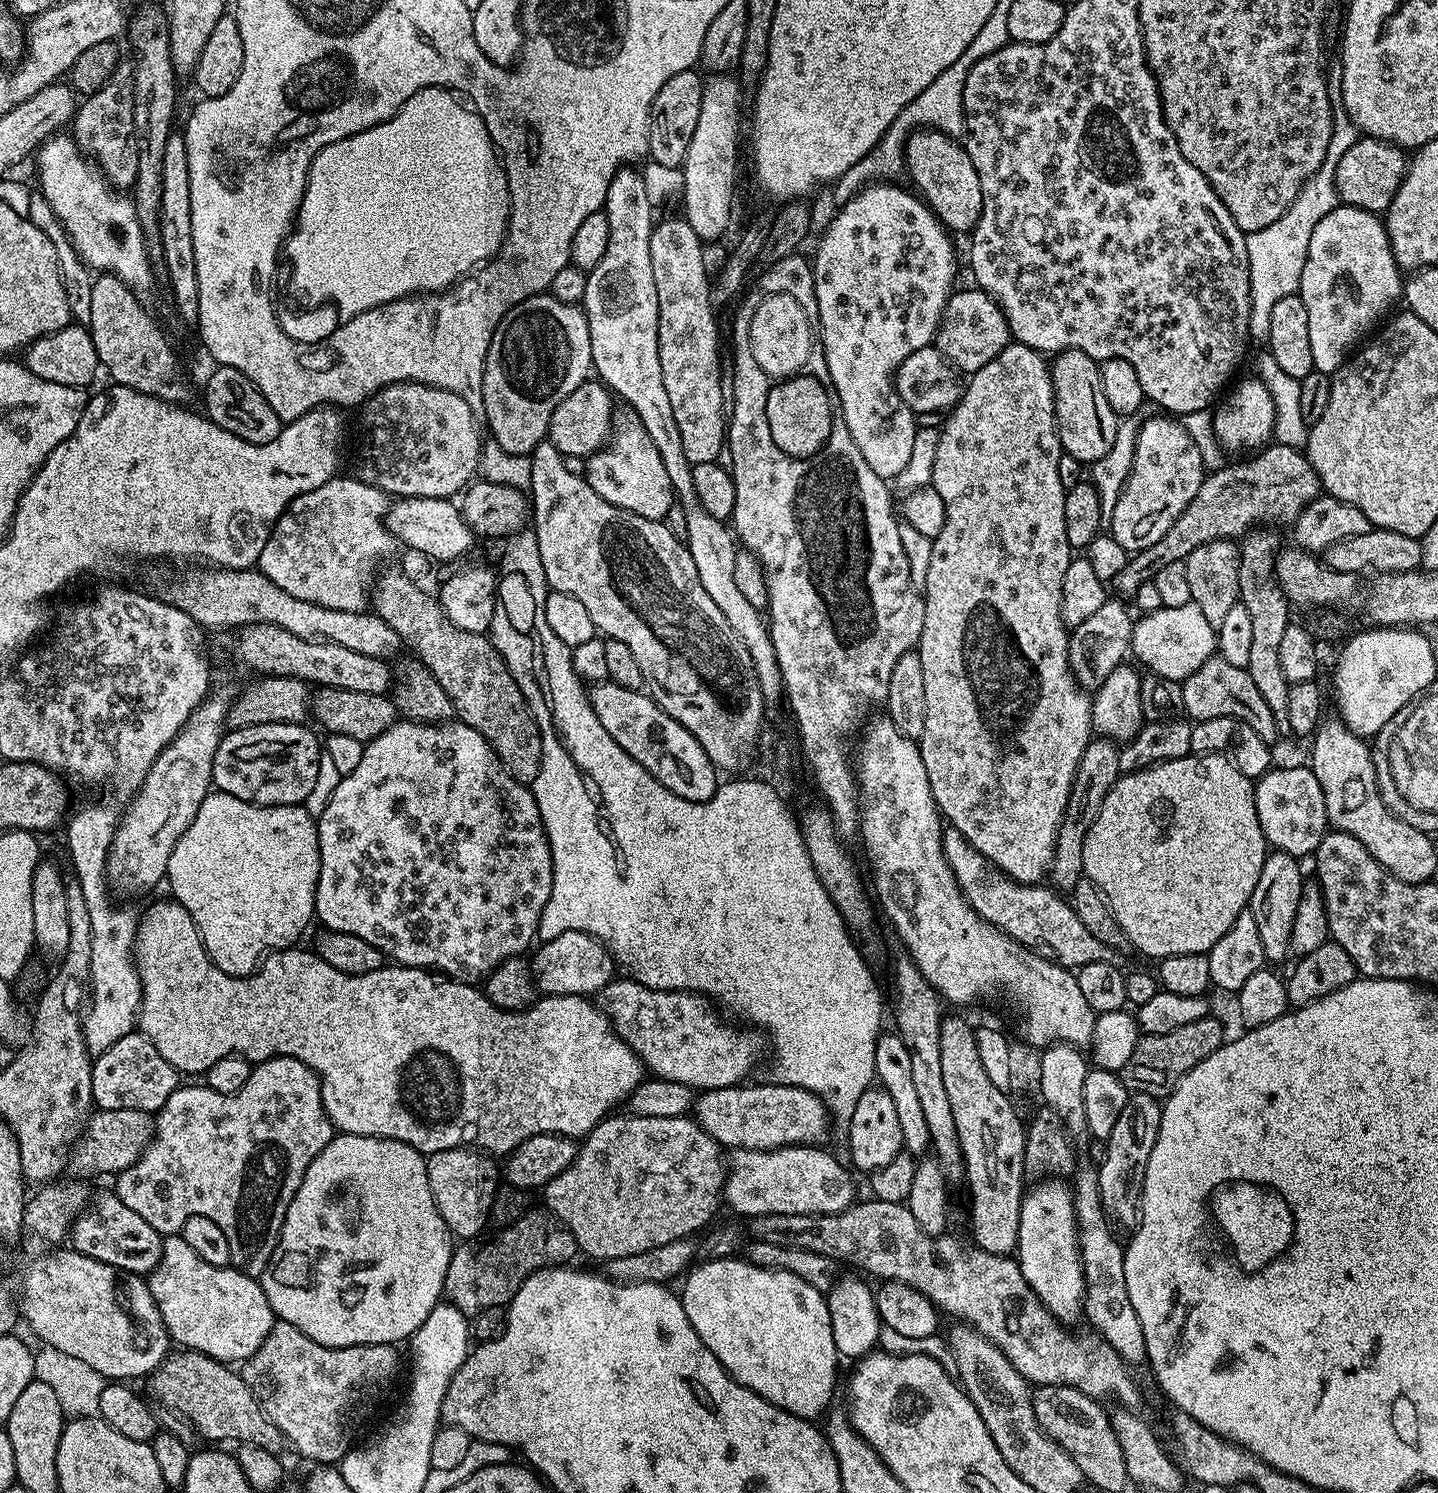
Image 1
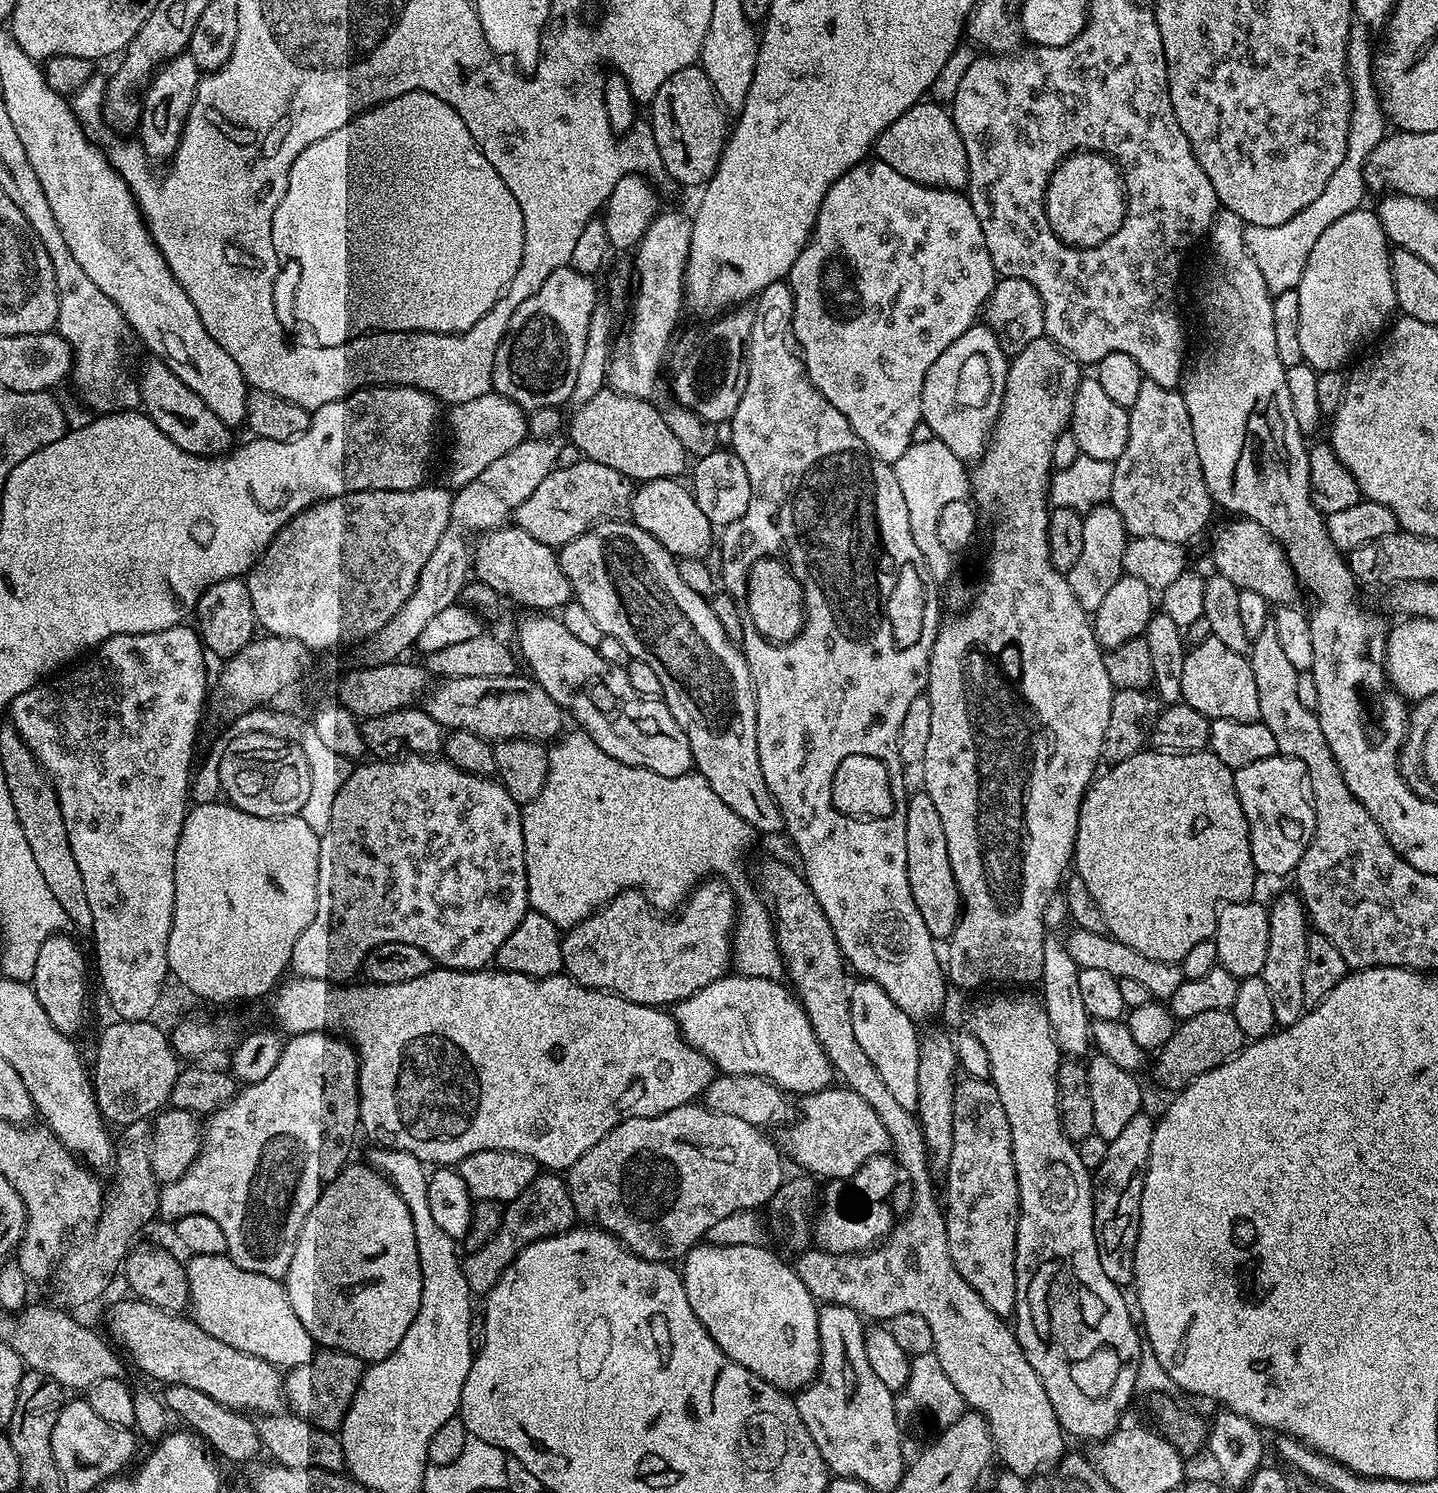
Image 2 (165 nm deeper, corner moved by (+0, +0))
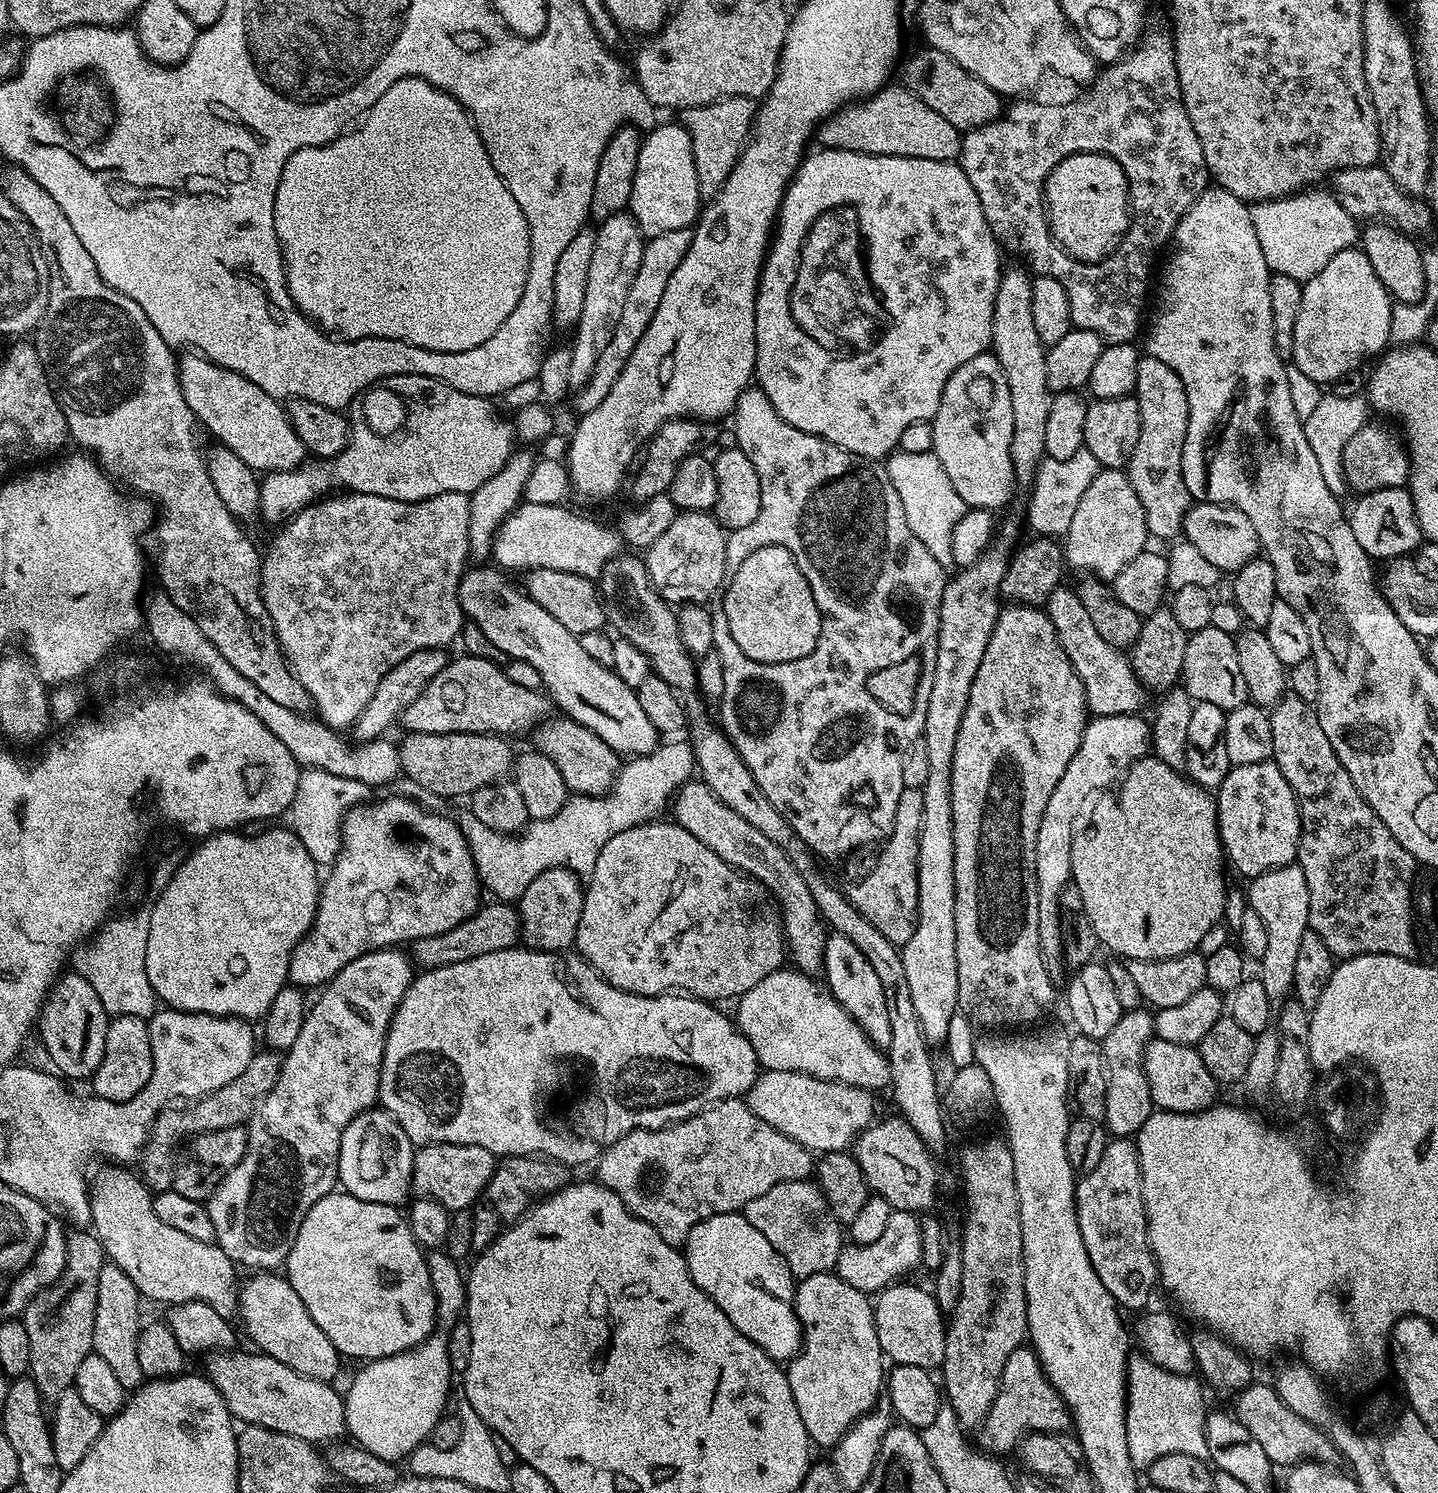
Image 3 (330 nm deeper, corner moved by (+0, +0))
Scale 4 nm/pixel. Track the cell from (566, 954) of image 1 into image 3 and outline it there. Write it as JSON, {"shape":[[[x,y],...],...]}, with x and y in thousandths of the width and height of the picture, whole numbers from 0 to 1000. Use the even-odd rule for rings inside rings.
{"shape":[[[451,551],[444,552],[438,556],[433,556],[433,559],[427,559],[421,567],[416,572],[416,577],[413,583],[408,587],[406,595],[406,606],[405,607],[405,615],[402,615],[402,626],[399,633],[400,637],[416,652],[424,660],[427,660],[433,664],[437,664],[442,667],[461,667],[462,666],[478,666],[484,668],[485,670],[493,671],[508,670],[519,663],[524,663],[533,652],[538,652],[546,645],[547,630],[545,628],[545,620],[542,615],[540,606],[534,595],[531,595],[526,589],[522,587],[518,587],[513,581],[508,581],[494,567],[488,567],[480,556],[477,556],[473,552],[465,551]]]}

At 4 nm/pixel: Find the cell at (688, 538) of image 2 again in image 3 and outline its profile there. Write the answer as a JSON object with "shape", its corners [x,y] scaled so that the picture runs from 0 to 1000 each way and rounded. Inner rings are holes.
{"shape":[[[474,342],[450,368],[447,376],[456,397],[468,406],[487,405],[501,396],[507,382],[504,354],[492,343]]]}

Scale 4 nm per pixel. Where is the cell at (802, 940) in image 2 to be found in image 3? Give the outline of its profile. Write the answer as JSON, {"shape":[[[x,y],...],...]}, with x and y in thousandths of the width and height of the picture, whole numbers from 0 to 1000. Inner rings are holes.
{"shape":[[[486,521],[479,522],[470,530],[466,544],[470,546],[468,547],[469,551],[480,556],[480,559],[483,559],[488,567],[494,567],[494,569],[497,569],[502,577],[508,581],[515,582],[518,587],[522,587],[531,595],[534,595],[541,606],[550,645],[556,650],[570,652],[573,648],[574,620],[566,607],[566,601],[563,601],[563,596],[561,596],[561,591],[558,591],[558,585],[555,585],[552,577],[549,577],[547,572],[540,565],[535,564],[530,556],[522,553],[519,548],[510,545],[510,543],[508,543],[508,540],[499,534]]]}

